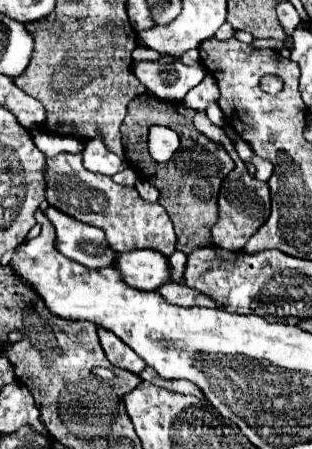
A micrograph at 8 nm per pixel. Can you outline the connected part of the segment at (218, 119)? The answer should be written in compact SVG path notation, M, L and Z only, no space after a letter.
M210 104L205 112L209 120L215 125L222 127L225 124L225 115L218 104Z

